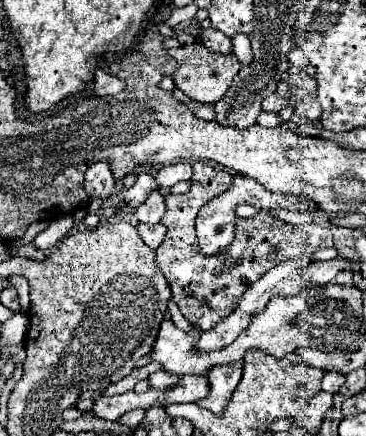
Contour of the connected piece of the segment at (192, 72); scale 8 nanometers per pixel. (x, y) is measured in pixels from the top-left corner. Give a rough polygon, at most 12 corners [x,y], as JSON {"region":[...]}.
{"region":[[199,41],[169,49],[177,89],[213,105],[241,69]]}

